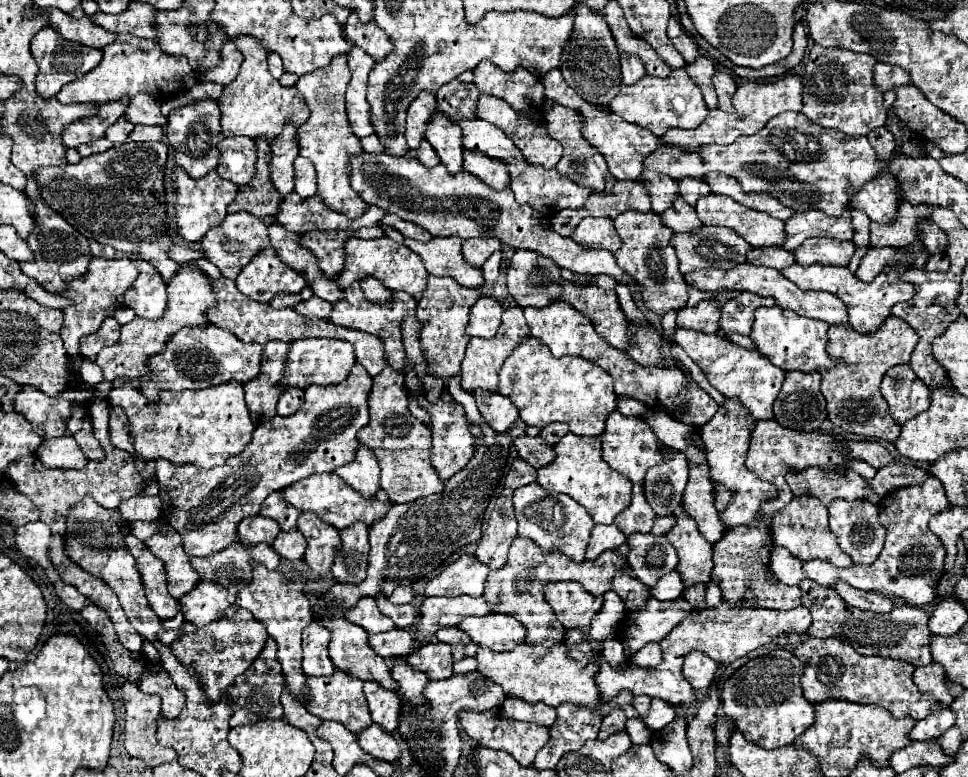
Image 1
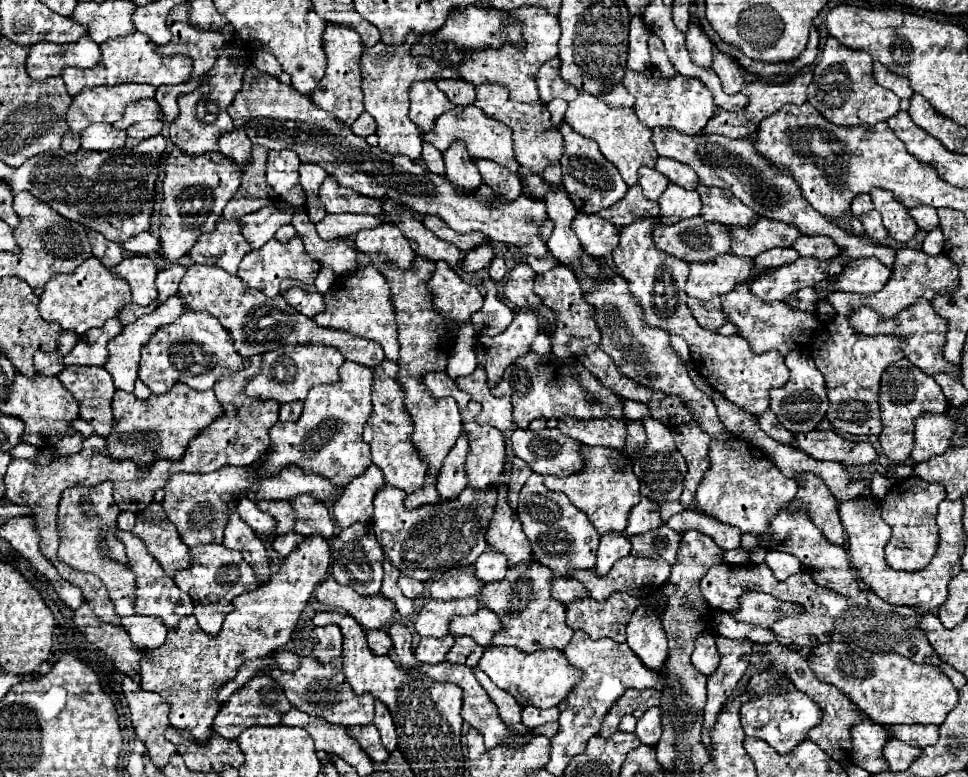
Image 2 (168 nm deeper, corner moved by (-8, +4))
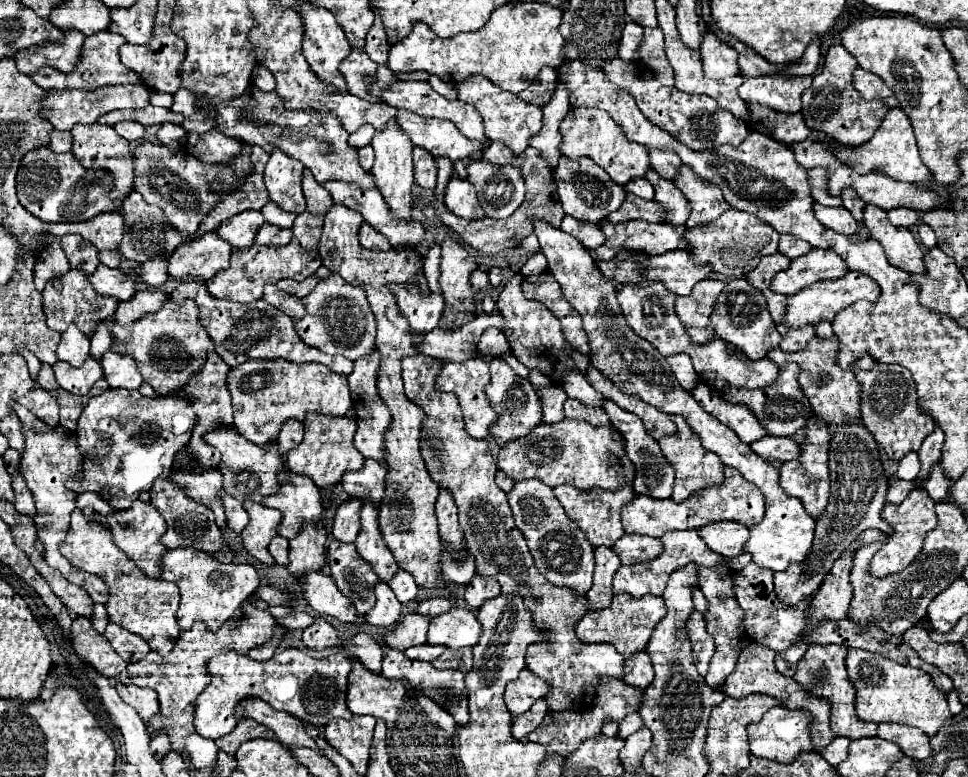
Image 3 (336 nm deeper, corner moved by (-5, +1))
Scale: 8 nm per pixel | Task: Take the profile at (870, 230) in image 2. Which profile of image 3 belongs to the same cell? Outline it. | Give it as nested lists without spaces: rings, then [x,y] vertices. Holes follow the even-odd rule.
[[[813,203],[813,213],[819,223],[841,235],[853,235],[859,231],[859,223],[855,223],[855,219],[849,215],[849,211],[845,211],[845,207],[825,207]]]

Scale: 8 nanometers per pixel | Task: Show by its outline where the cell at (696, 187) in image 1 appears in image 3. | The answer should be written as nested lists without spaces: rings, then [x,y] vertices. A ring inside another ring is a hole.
[[[649,147],[649,161],[651,161],[651,167],[657,169],[659,175],[663,175],[665,179],[673,179],[675,175],[675,167],[681,165],[681,159],[675,151],[671,149],[653,149]]]

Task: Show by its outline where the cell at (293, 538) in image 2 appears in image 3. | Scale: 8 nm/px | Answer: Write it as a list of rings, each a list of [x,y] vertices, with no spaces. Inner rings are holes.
[[[277,535],[277,537],[269,543],[269,553],[273,555],[273,559],[275,559],[279,565],[287,565],[287,563],[289,563],[289,559],[287,559],[287,553],[289,553],[289,541]]]

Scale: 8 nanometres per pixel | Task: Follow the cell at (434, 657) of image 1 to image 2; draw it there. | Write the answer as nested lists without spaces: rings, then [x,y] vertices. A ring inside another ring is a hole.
[[[448,634],[446,638],[420,638],[420,644],[414,650],[418,662],[426,664],[440,664],[446,660],[448,650],[452,648],[454,638]]]

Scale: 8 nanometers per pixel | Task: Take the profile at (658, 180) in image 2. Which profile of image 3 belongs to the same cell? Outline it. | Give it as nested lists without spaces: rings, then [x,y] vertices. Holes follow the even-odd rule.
[[[631,179],[627,185],[625,185],[625,191],[627,193],[633,193],[633,195],[637,195],[637,197],[641,197],[641,199],[653,199],[653,185],[649,185],[649,181],[647,179]]]

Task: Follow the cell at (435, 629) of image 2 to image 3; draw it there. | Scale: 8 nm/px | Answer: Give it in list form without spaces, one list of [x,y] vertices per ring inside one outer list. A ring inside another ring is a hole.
[[[417,613],[405,615],[391,631],[383,635],[383,641],[387,647],[399,649],[399,651],[405,651],[407,647],[413,647],[413,645],[423,645],[427,639],[429,623],[431,619],[425,615],[417,615]]]

